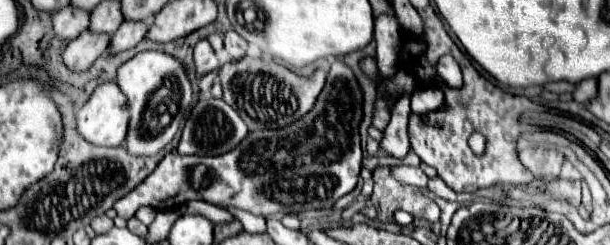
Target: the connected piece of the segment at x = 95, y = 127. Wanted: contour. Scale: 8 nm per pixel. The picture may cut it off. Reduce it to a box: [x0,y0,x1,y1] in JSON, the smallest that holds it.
[77,83,127,147]

